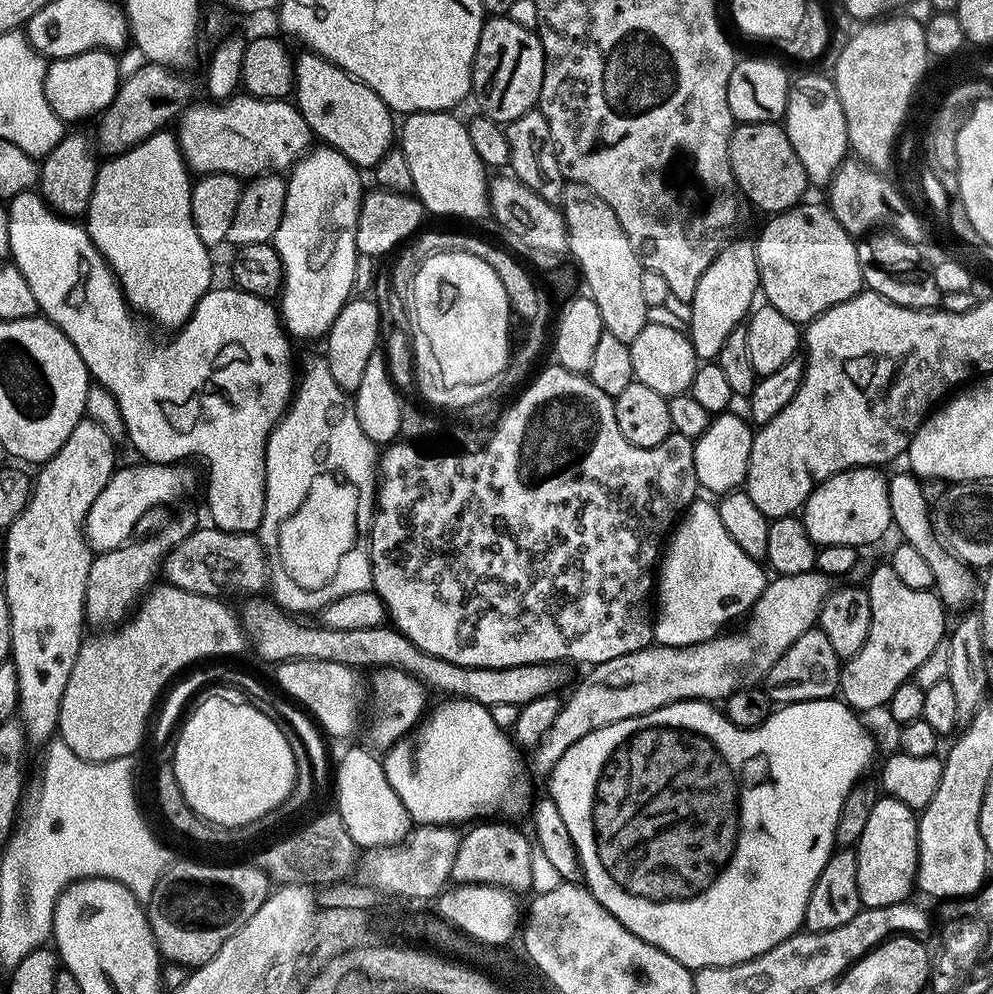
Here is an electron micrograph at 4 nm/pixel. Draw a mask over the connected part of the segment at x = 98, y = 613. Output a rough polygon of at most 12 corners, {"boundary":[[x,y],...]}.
{"boundary":[[180,516],[157,536],[93,555],[89,621],[119,625],[168,551],[193,531]]}

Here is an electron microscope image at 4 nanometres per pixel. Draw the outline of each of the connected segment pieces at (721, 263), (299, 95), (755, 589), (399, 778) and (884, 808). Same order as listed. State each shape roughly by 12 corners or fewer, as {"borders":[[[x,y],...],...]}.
{"borders":[[[736,238],[706,266],[686,332],[697,361],[719,357],[754,307],[755,243]],[[311,50],[294,103],[313,137],[357,169],[394,146],[393,109]],[[693,500],[658,564],[655,643],[721,635],[764,593],[761,561]],[[445,699],[387,749],[409,819],[458,826],[522,800],[493,711]],[[884,796],[854,851],[865,908],[916,888],[918,816]]]}

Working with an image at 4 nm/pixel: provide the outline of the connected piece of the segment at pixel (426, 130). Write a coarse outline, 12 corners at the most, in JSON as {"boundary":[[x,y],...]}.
{"boundary":[[409,112],[398,147],[429,213],[489,215],[467,123]]}

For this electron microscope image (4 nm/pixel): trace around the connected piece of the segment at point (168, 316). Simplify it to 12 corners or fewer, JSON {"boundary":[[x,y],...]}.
{"boundary":[[175,135],[97,167],[88,236],[129,308],[183,328],[214,284]]}

